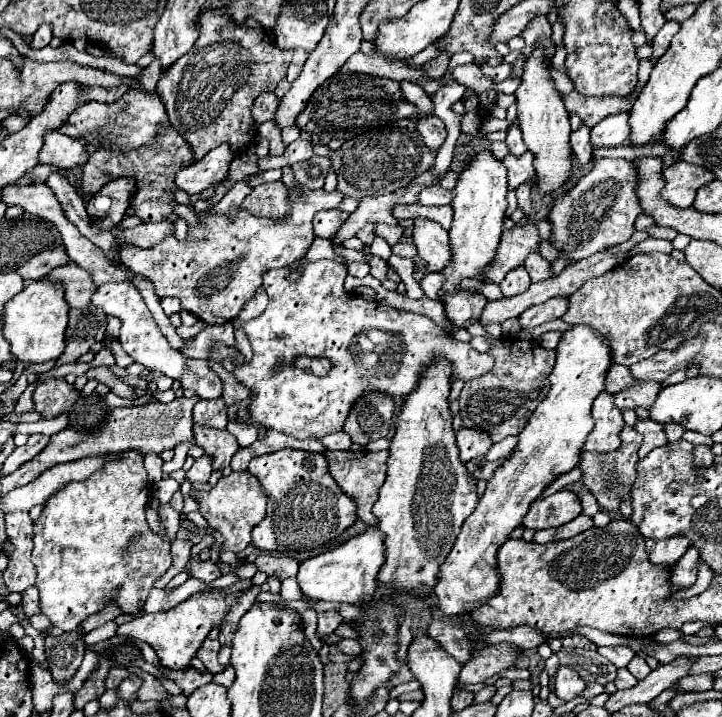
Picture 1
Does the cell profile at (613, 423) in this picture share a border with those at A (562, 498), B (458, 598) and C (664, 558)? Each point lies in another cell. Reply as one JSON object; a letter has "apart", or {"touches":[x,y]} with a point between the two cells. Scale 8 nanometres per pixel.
{"A":"apart","B":{"touches":[592,417]},"C":"apart"}

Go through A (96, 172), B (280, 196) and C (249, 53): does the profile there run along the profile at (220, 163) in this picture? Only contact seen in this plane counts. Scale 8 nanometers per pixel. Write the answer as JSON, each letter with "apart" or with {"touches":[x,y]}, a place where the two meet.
{"A":{"touches":[178,172]},"B":"apart","C":{"touches":[215,147]}}

